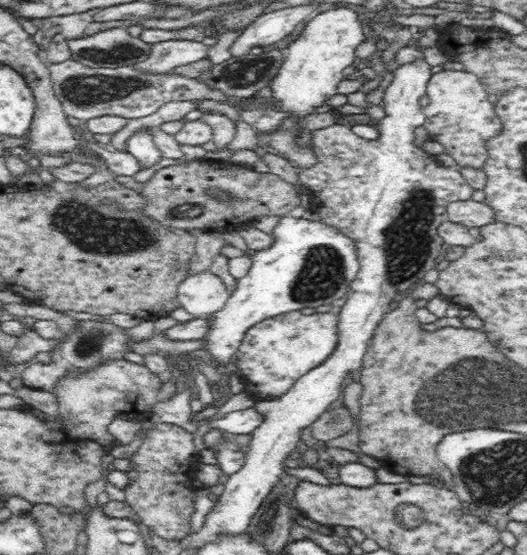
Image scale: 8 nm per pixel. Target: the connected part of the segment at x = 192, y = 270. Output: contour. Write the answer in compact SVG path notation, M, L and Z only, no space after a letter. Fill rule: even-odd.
M235 228L228 231L194 229L190 232L198 238L195 243L197 261L193 261L193 265L189 265L189 273L185 273L186 276L209 272L214 258L219 255L219 249L225 241L237 246L241 251L247 249L245 240L237 234Z

